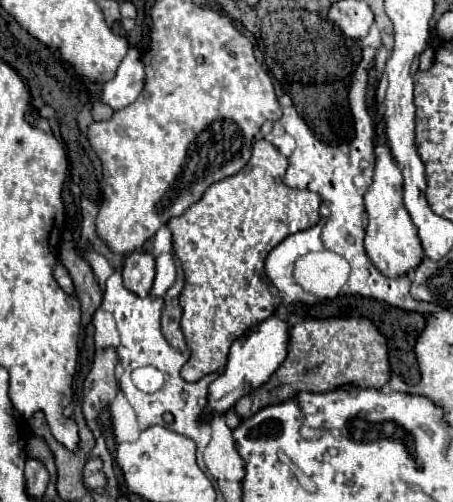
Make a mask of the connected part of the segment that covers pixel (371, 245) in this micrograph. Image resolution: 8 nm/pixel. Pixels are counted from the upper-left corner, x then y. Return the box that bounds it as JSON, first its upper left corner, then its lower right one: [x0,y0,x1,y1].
[365,136,423,278]

